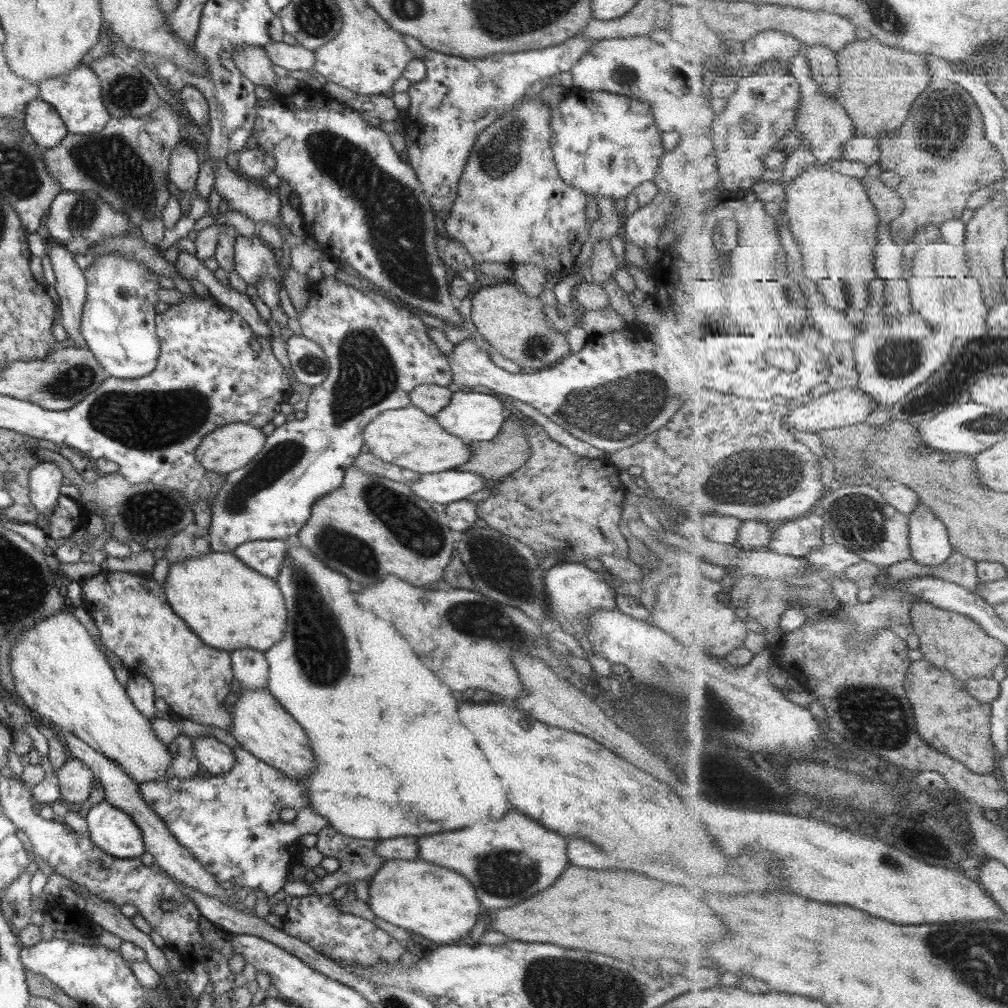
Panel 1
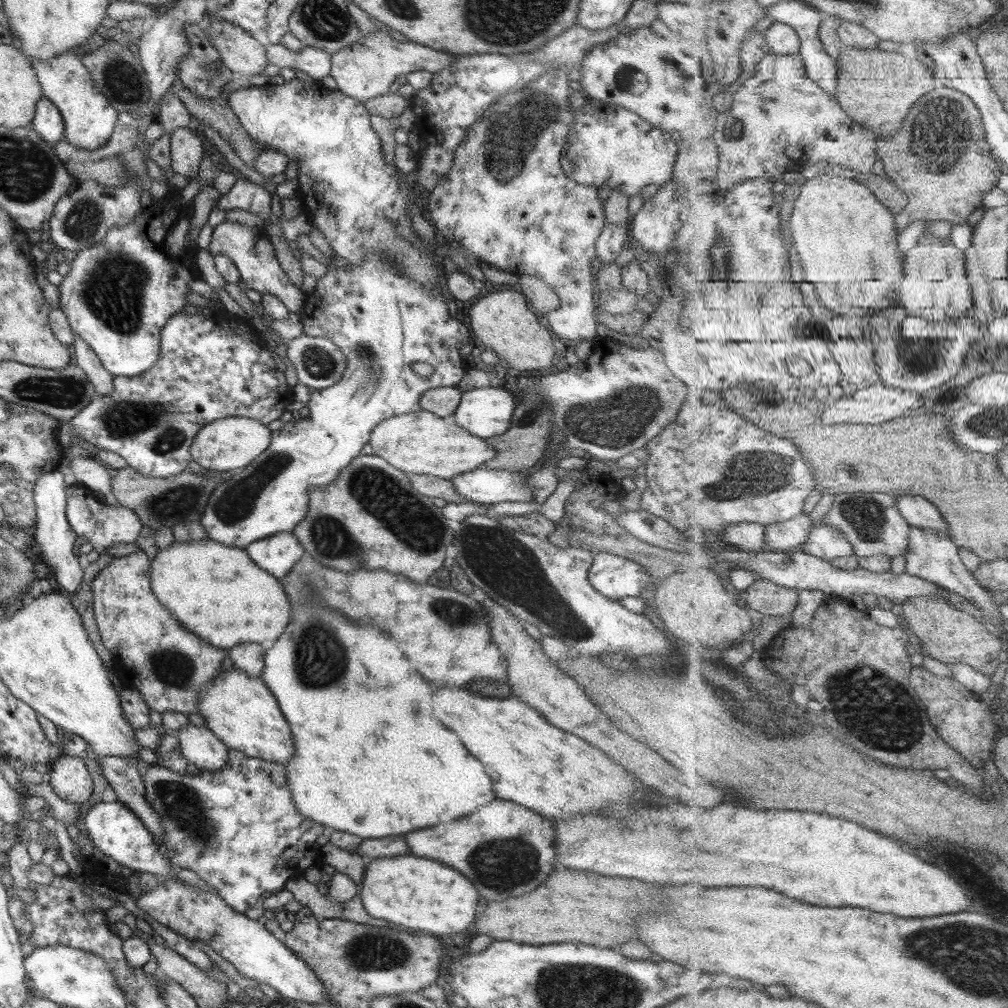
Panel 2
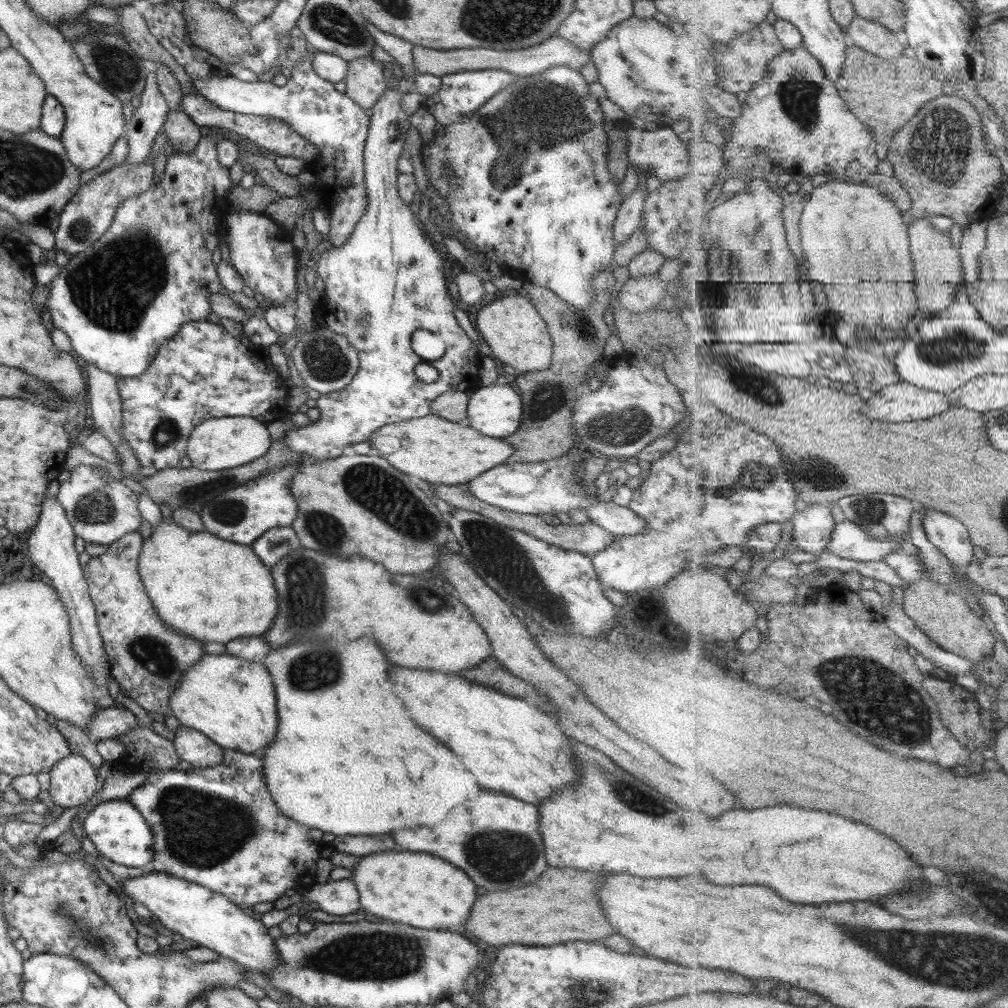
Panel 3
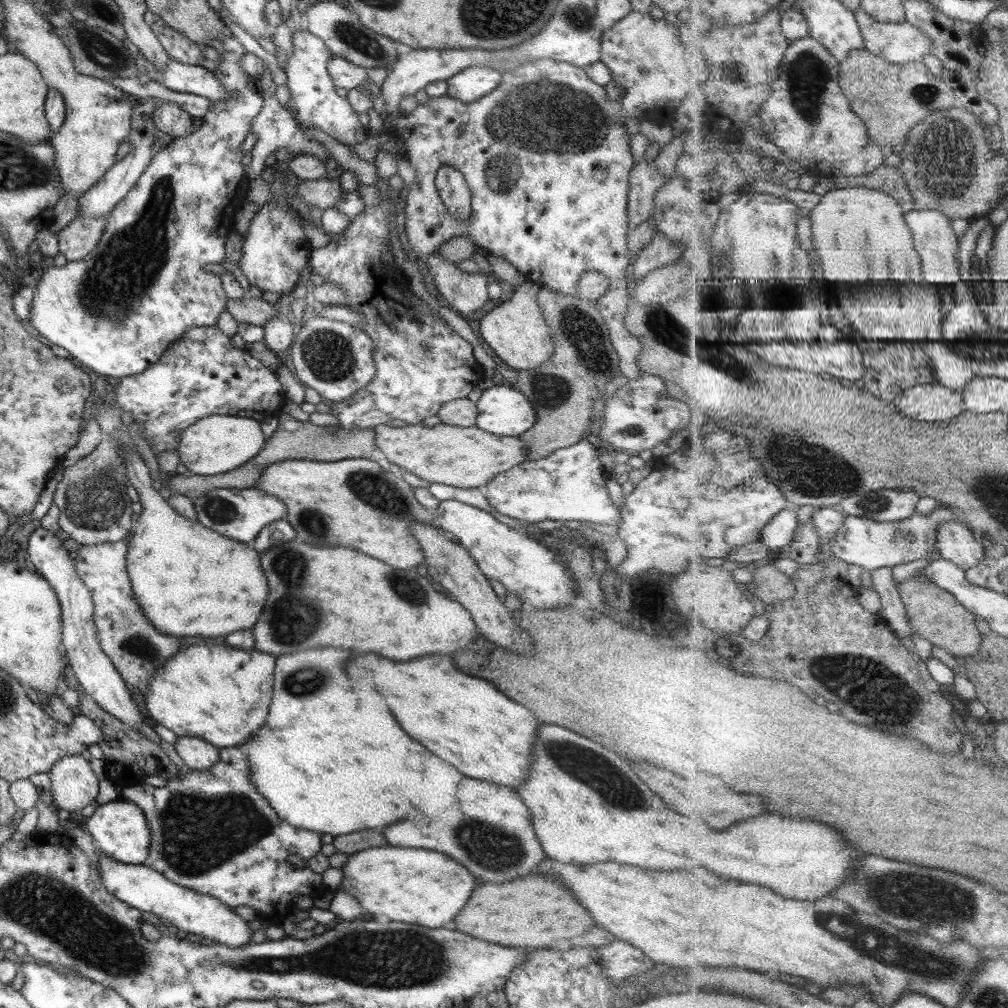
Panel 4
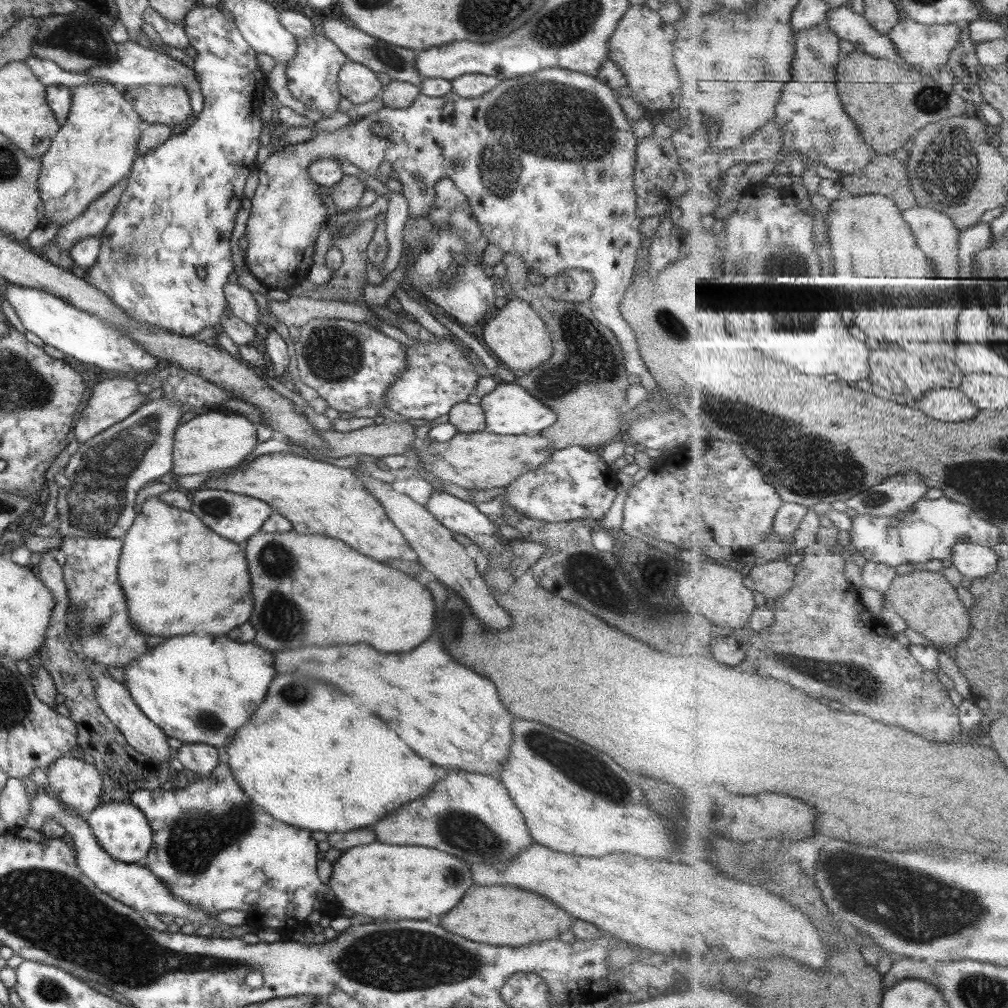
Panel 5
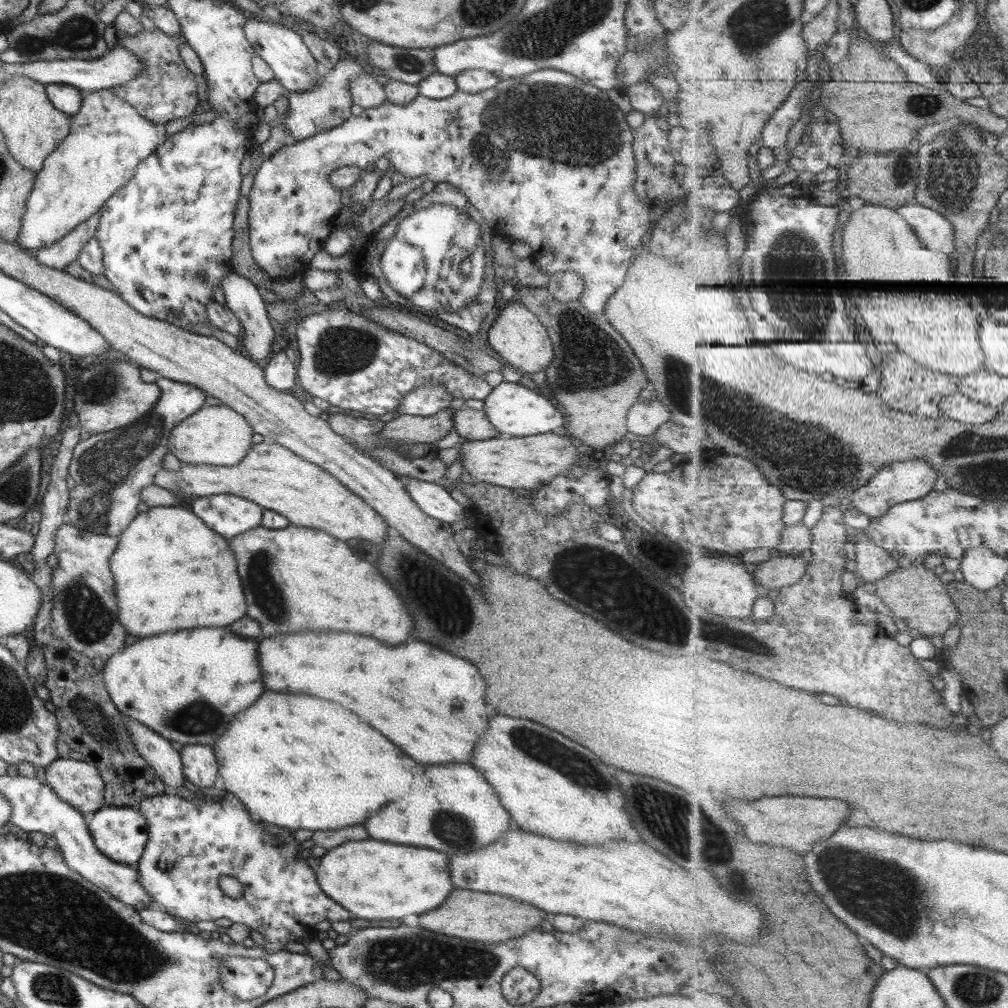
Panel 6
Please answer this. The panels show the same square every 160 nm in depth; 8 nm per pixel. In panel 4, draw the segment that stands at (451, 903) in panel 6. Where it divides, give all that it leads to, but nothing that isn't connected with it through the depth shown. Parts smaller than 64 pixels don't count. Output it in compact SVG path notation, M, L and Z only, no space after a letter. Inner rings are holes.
M527 874L525 878L503 884L483 884L473 890L463 910L455 916L455 930L491 944L519 946L523 950L543 948L557 940L571 940L593 926L595 922L581 906L577 906L577 900L573 900L569 890L551 876L541 874Z

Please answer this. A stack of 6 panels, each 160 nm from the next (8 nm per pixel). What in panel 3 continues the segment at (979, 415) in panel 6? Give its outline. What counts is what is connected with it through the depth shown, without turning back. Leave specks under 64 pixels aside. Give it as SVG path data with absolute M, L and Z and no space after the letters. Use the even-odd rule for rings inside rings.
M901 381L886 386L868 401L867 416L885 422L911 422L940 415L951 408L949 394Z

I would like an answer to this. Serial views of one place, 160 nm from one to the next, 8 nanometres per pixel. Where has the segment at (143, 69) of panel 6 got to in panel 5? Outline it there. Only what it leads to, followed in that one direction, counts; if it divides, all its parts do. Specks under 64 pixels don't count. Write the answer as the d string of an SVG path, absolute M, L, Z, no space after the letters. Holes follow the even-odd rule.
M144 85L118 90L138 114L143 125L177 126L192 118L185 87Z

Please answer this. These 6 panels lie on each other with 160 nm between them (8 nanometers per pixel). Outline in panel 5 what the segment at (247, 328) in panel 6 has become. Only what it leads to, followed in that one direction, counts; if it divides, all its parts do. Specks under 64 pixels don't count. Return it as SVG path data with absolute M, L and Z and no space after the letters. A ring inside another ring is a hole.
M226 282L223 286L223 295L226 308L237 318L243 319L247 324L255 326L258 322L259 308L251 292L242 288L237 282Z

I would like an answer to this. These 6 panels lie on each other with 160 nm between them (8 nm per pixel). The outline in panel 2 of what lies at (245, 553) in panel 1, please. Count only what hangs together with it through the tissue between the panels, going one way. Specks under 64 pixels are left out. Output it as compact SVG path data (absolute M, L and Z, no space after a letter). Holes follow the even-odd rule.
M289 532L255 540L244 550L253 564L279 580L286 576L297 561L305 558L299 541Z

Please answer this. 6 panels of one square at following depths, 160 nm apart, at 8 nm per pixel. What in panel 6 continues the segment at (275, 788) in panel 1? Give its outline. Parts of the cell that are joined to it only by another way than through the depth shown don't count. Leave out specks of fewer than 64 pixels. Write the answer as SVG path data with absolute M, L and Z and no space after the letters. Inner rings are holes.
M197 793L191 800L161 794L141 800L139 808L136 808L145 817L148 839L140 859L134 865L142 888L158 908L189 922L227 918L232 923L245 925L265 938L262 947L269 953L283 949L286 942L301 942L302 938L316 935L314 926L321 920L331 923L349 918L349 912L323 894L307 862L297 857L300 838L289 836L293 832L285 832L283 827L253 822L249 812L245 812L233 794L204 799ZM165 850L173 850L175 860L173 866L159 868L159 858ZM219 876L235 878L243 888L242 896L232 898L225 895L217 883Z

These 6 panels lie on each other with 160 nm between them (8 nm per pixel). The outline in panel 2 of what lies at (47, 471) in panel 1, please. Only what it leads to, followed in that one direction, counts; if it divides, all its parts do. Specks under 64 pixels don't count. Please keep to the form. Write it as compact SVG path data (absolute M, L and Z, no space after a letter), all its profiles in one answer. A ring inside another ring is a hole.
M57 470L46 472L35 480L33 486L33 505L35 508L35 547L39 560L45 566L55 572L52 583L56 590L64 595L72 595L77 589L81 589L82 570L79 568L77 551L73 549L73 541L76 534L71 531L65 517L66 484L63 482L62 473Z

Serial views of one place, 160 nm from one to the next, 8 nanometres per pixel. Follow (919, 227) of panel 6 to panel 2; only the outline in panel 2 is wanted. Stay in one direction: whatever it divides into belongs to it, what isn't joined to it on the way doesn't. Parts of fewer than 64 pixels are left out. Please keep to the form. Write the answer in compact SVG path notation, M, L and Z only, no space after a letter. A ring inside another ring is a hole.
M922 236L918 244L907 251L904 271L907 276L901 281L899 292L908 318L918 316L940 323L942 320L973 316L973 291L966 272L966 254L957 245L938 236Z

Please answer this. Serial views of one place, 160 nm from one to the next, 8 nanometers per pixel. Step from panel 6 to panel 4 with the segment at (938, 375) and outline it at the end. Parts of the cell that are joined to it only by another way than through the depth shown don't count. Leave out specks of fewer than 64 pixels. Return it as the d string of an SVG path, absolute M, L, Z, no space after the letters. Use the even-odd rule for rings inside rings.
M843 312L843 315L847 317L852 329L848 339L859 344L862 350L865 365L865 374L862 378L865 384L864 388L871 391L877 398L893 402L896 397L903 394L904 390L912 386L938 382L934 375L934 367L929 365L929 359L925 356L921 346L915 343L906 343L905 340L869 340L869 336L865 338L863 332L853 328L847 312Z

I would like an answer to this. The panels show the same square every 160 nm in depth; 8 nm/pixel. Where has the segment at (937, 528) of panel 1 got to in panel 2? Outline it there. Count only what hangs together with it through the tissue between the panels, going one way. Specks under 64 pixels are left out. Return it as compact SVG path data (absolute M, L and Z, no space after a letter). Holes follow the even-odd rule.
M915 525L911 526L909 542L908 552L904 556L906 559L906 571L909 574L934 582L942 586L942 589L964 596L986 612L986 615L990 618L989 621L998 631L1003 630L1005 618L1000 613L1000 606L995 605L995 600L993 600L993 596L988 589L979 584L973 570L967 569L964 561L959 558L960 548L958 544L955 544L944 532L935 529L919 528Z

